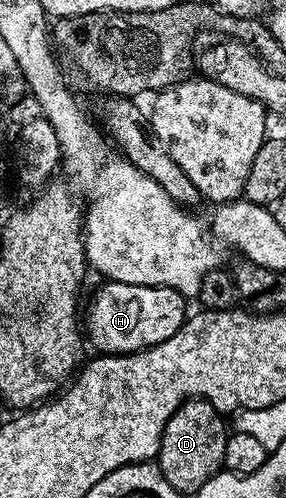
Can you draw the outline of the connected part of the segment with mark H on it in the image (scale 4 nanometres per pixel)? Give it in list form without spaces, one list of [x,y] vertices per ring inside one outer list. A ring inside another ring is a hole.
[[[105,282],[93,296],[93,309],[89,312],[87,340],[101,354],[142,352],[144,348],[167,342],[186,322],[186,297],[170,288],[152,288],[138,284]]]

